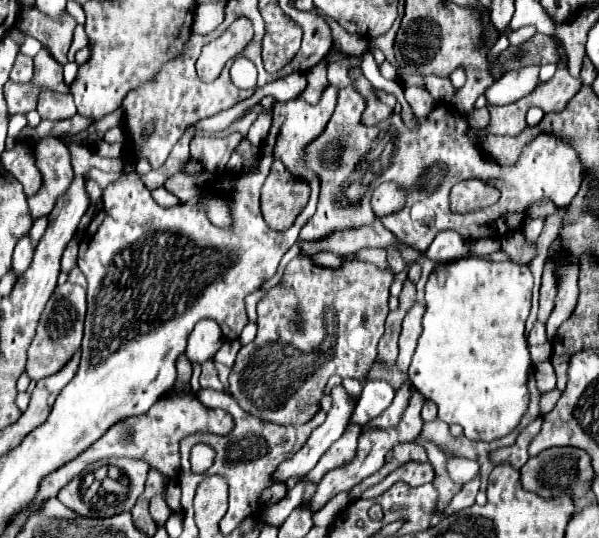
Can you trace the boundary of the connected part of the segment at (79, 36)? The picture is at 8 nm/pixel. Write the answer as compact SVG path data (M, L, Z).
M79 24L79 26L75 28L73 44L71 44L71 48L69 48L69 60L73 62L73 60L75 60L75 52L79 52L81 48L85 48L87 44L89 44L89 40L87 40L87 34L85 34L85 30L83 30L83 24Z

